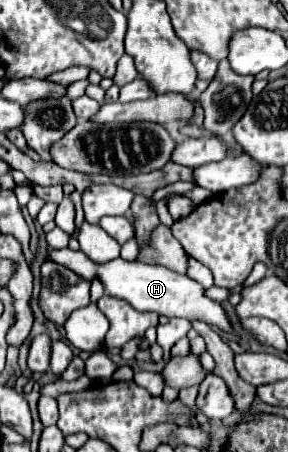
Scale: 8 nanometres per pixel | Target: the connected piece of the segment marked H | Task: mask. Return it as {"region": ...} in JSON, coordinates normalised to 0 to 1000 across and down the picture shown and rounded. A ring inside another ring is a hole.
{"region":[[[170,551],[156,573],[184,573],[191,582],[219,582],[226,591],[247,591],[267,608],[288,608],[288,617],[344,617],[365,631],[365,648],[385,657],[413,657],[441,670],[455,670],[483,688],[538,688],[573,701],[642,701],[642,706],[705,706],[726,719],[753,719],[774,732],[795,732],[802,719],[781,701],[781,688],[753,666],[733,666],[705,653],[705,635],[656,617],[649,608],[622,608],[566,586],[524,586],[524,582],[448,582],[420,569],[385,573],[372,582],[330,582],[316,577],[288,555],[247,555],[226,551]]]}

